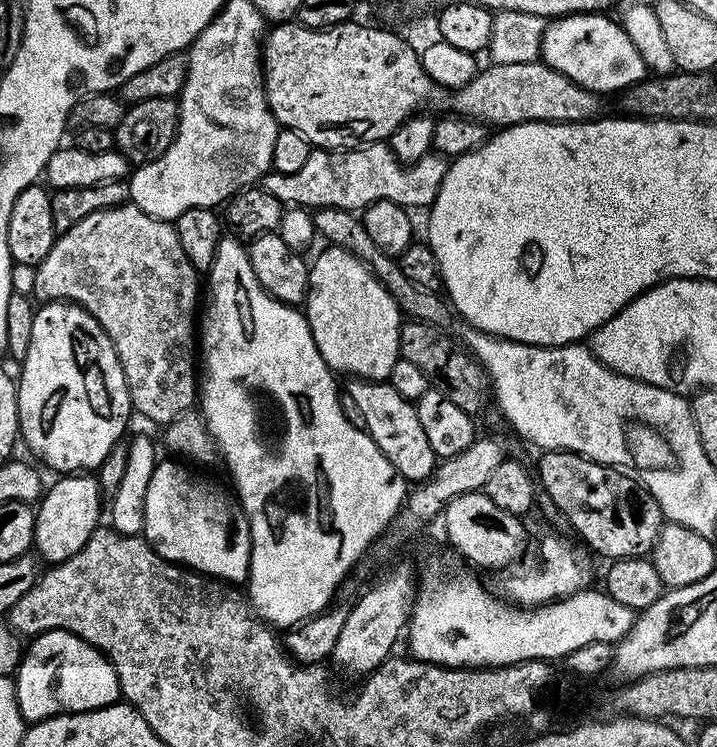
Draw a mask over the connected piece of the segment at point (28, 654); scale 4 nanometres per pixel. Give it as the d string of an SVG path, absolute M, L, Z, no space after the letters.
M51 628L48 632L41 632L29 644L14 673L18 706L25 721L45 720L60 716L63 712L89 712L110 706L121 699L120 683L114 666L104 653L90 646L90 642Z

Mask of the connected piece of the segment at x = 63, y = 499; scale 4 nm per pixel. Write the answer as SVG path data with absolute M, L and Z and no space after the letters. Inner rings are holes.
M64 474L57 480L60 480L57 484L47 485L46 491L38 501L32 539L39 559L49 565L61 564L66 558L78 554L78 550L86 546L90 534L96 531L102 520L100 483L96 481L95 475Z

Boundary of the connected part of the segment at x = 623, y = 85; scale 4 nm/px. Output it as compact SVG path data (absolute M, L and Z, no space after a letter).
M578 12L551 21L545 27L540 43L543 63L597 94L619 94L630 85L639 84L646 76L642 54L638 54L634 42L630 42L623 23L616 21L615 24L608 16L611 15Z

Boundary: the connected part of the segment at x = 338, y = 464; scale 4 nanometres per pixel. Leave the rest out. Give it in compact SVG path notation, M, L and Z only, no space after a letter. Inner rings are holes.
M221 239L218 254L214 254L214 266L206 274L206 299L203 301L202 315L198 320L198 352L202 357L198 408L214 438L217 453L222 457L222 464L224 460L229 474L232 475L231 487L234 489L235 499L248 515L252 553L246 581L246 596L250 601L251 611L273 629L287 630L291 624L307 620L309 616L316 616L333 603L332 595L335 594L336 587L347 578L348 571L363 558L364 551L375 540L377 543L383 537L389 525L399 516L400 507L404 505L406 482L394 470L394 466L390 466L386 454L378 450L378 446L363 427L356 425L355 428L348 421L348 416L340 405L340 396L336 393L336 384L332 381L334 373L326 366L322 354L318 354L314 334L310 334L307 315L299 307L275 300L258 282L254 266L250 266L247 247L239 239L231 239Z

